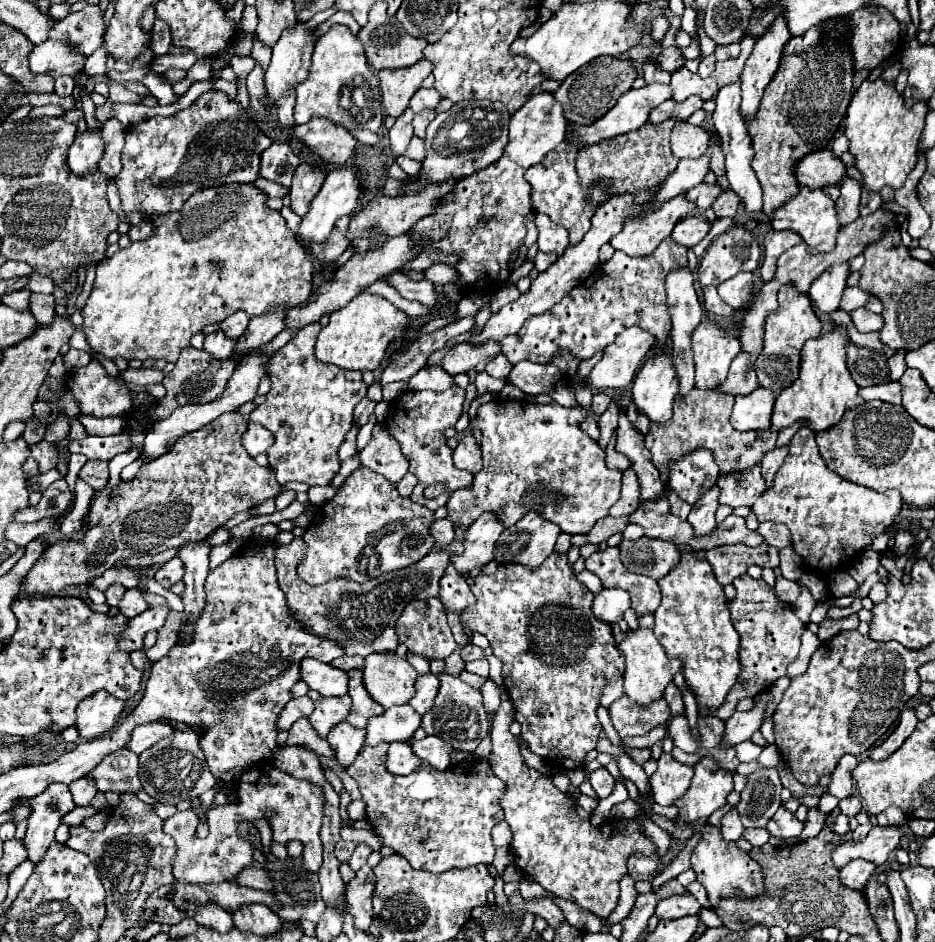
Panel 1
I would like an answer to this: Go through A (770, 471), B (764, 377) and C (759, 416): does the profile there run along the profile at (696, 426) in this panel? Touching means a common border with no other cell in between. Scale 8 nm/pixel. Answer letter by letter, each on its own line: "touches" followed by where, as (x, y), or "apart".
A: touches (765, 454)
B: apart
C: touches (738, 429)

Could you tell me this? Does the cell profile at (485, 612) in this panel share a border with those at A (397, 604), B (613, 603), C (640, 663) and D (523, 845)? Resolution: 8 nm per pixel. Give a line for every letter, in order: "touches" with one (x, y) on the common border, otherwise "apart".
A: apart
B: touches (595, 615)
C: touches (622, 658)
D: touches (504, 684)

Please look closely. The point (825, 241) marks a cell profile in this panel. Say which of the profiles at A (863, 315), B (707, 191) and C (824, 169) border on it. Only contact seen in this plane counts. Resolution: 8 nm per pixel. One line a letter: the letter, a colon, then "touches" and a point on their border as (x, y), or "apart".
A: apart
B: apart
C: touches (811, 187)

